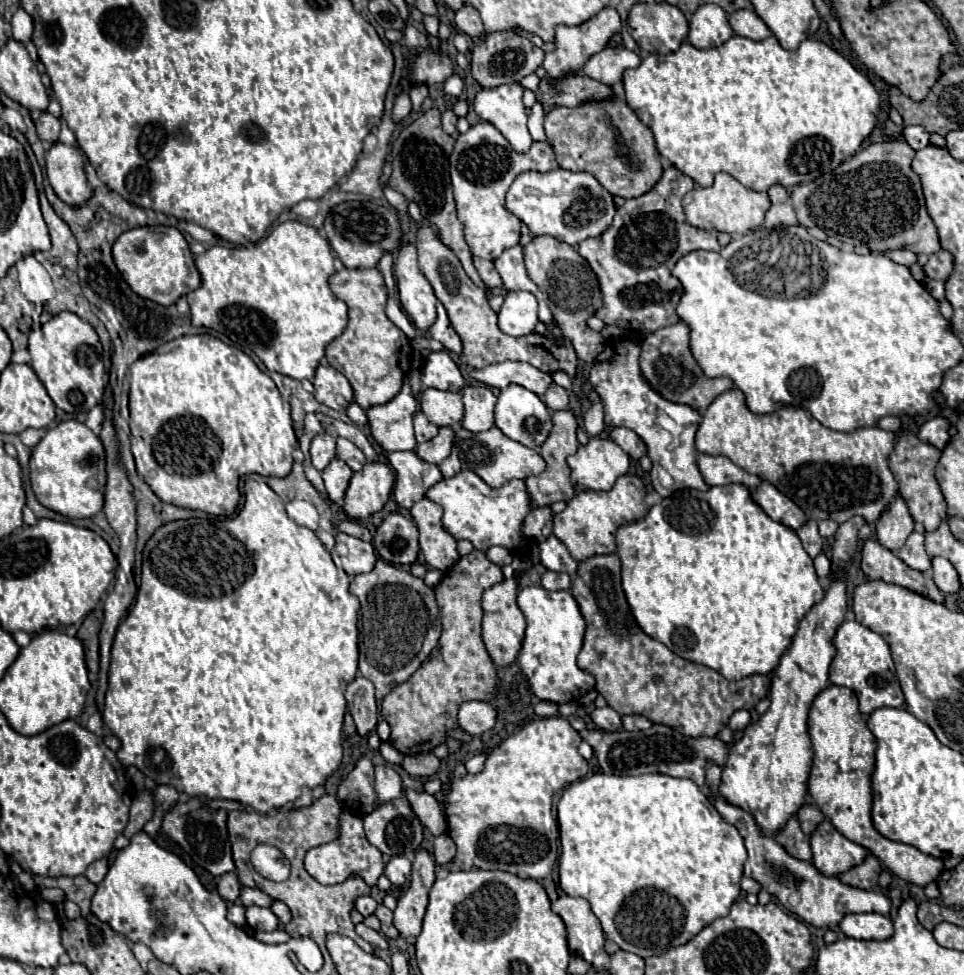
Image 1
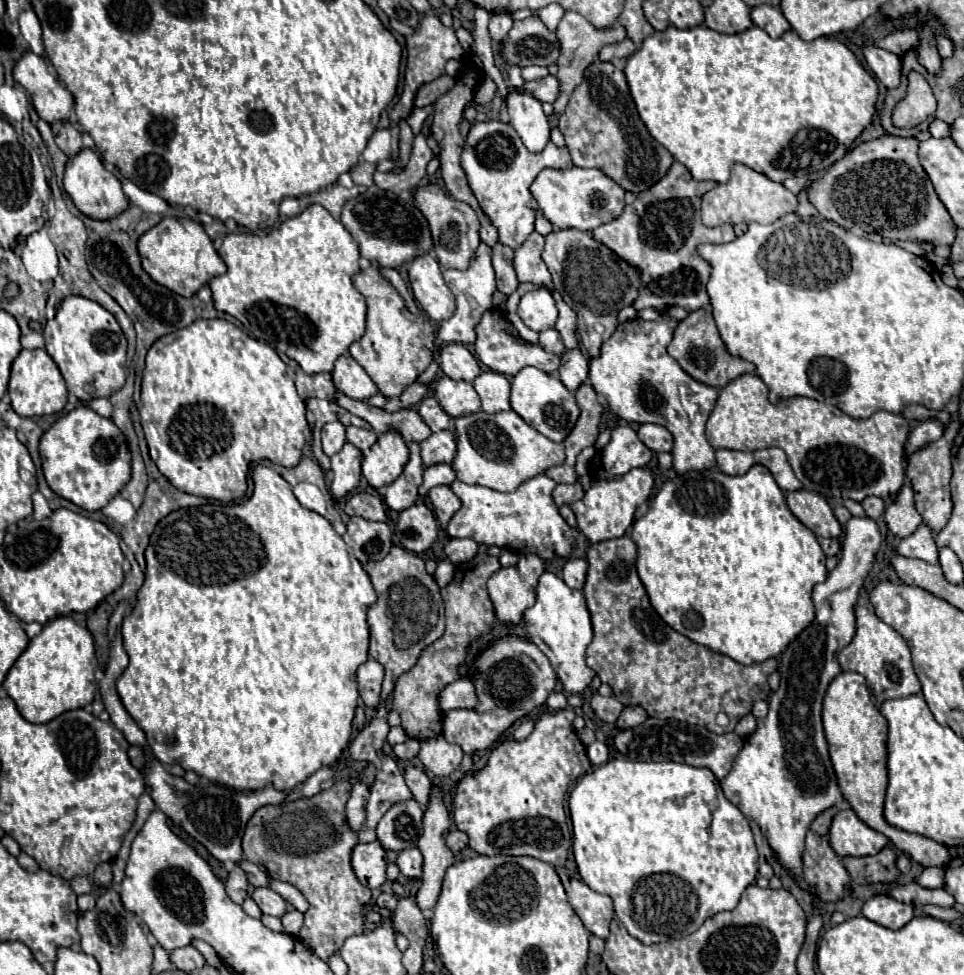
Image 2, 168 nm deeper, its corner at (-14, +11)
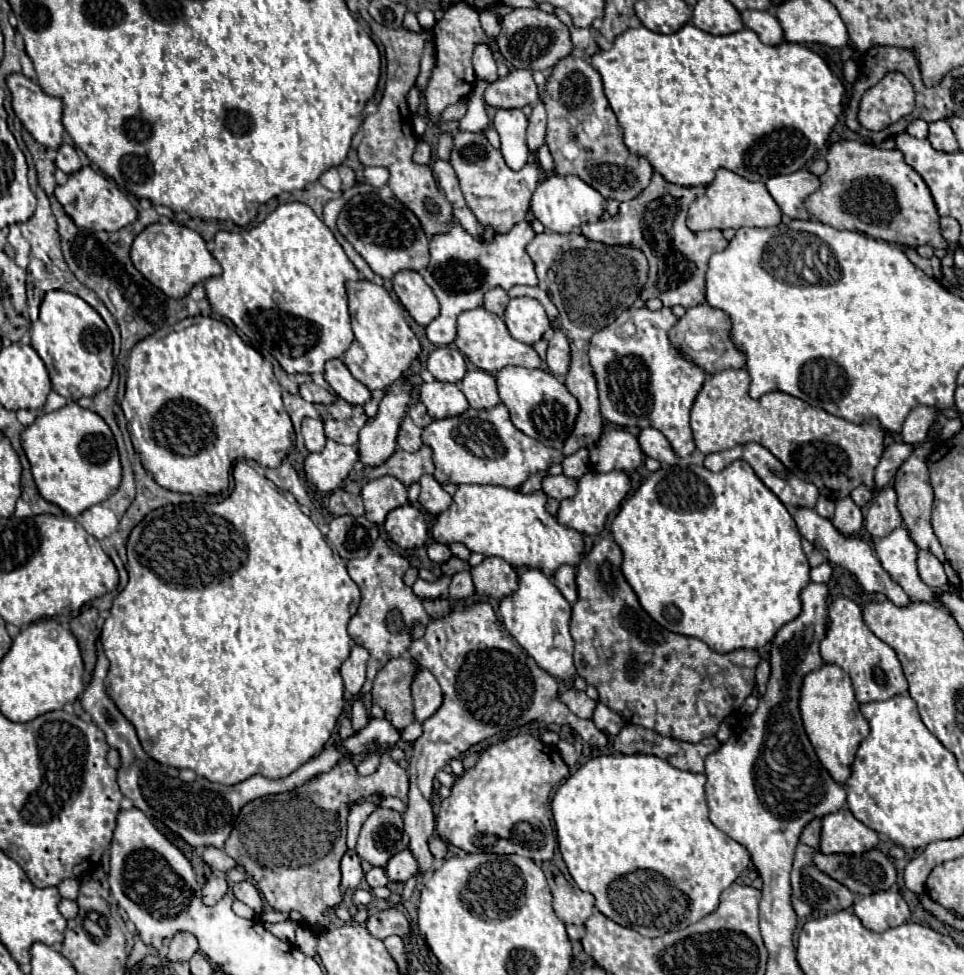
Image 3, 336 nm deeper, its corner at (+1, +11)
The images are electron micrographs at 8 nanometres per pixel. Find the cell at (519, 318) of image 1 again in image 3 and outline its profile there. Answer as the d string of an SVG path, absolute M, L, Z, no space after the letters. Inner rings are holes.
M517 297L509 301L505 311L505 325L511 337L525 345L535 345L551 329L543 305L531 297Z

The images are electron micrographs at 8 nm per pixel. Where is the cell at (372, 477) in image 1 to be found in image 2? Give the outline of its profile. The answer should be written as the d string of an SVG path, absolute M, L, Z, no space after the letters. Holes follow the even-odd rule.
M388 431L372 445L370 455L362 461L362 475L374 489L388 487L404 471L408 463L408 447L396 431Z

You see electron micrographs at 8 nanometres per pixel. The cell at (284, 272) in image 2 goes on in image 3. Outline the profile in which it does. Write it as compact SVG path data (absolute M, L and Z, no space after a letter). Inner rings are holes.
M285 203L267 215L259 225L237 231L219 231L215 235L213 257L221 263L223 275L207 279L205 291L211 307L251 341L261 343L287 373L323 373L325 361L341 357L353 343L351 319L347 309L347 279L359 279L359 271L345 255L331 229L305 203Z

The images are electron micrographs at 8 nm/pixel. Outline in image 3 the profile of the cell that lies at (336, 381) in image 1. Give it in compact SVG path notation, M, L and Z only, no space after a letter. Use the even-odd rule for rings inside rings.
M331 359L325 365L325 379L333 387L335 395L351 405L365 405L371 399L371 391L349 373L341 359Z

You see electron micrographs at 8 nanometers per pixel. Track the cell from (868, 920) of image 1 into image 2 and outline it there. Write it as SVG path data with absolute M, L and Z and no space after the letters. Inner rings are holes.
M874 895L864 903L862 915L882 927L902 929L914 917L914 907L900 903L888 895Z

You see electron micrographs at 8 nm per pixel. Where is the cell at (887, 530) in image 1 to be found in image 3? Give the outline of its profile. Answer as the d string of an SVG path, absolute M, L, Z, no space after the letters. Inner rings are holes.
M887 485L885 489L875 493L875 497L869 505L869 511L865 515L865 529L873 537L885 537L893 529L897 529L901 523L903 521L901 521L899 509L897 509L895 489L891 485Z

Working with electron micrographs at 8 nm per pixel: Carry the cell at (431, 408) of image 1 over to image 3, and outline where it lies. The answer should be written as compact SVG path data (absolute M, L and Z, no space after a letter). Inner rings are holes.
M441 381L423 383L419 397L433 419L455 417L467 411L469 407L461 389L453 383L441 383Z

